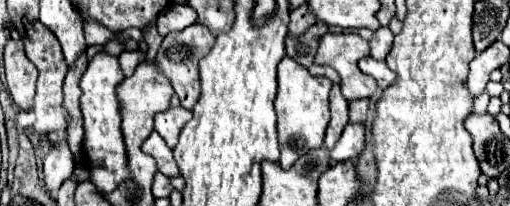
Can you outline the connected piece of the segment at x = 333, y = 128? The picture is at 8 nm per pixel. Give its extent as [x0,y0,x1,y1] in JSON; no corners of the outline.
[324,84,348,150]

